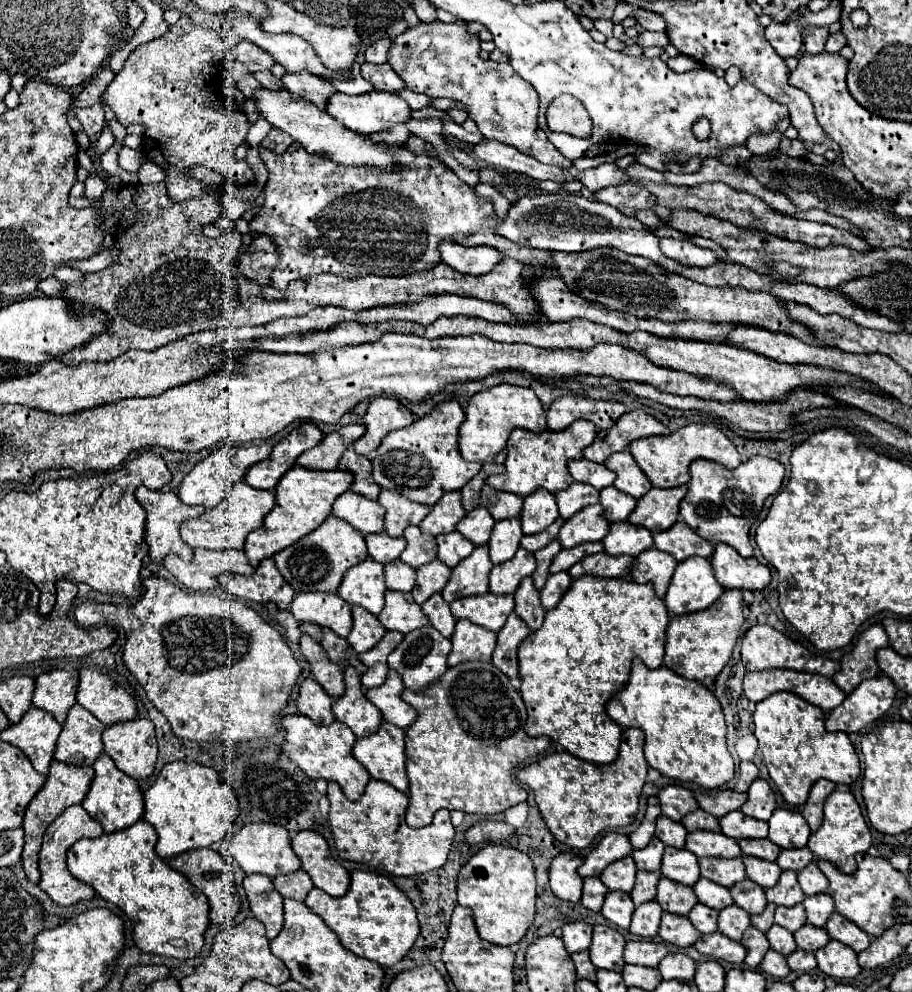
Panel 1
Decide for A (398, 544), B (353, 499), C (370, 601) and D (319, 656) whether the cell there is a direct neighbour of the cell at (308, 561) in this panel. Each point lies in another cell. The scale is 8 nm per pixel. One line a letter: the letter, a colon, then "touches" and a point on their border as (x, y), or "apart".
A: touches (366, 545)
B: touches (348, 523)
C: touches (347, 570)
D: apart

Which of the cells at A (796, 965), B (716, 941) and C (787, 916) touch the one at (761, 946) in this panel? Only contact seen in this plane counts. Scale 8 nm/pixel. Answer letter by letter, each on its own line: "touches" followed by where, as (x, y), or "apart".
A: apart
B: touches (745, 951)
C: apart

